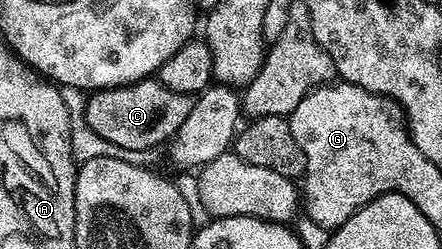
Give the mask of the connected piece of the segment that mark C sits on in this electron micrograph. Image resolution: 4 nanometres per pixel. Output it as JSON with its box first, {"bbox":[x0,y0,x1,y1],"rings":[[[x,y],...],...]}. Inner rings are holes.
{"bbox":[87,78,195,154],"rings":[[[157,78],[138,80],[136,84],[120,84],[118,88],[100,88],[92,91],[87,100],[87,124],[94,135],[105,142],[113,142],[113,146],[121,146],[132,154],[139,154],[146,148],[155,148],[167,139],[174,137],[181,130],[185,118],[189,118],[189,110],[193,110],[195,100],[186,92],[169,90]]]}

